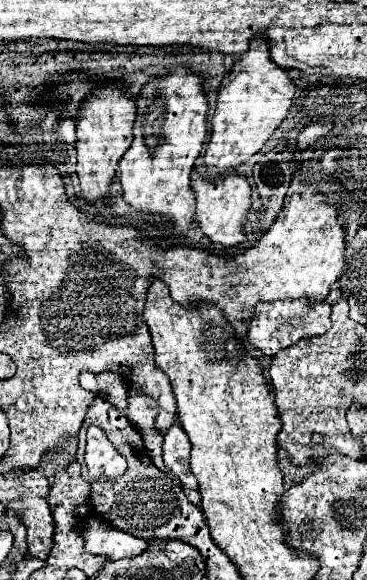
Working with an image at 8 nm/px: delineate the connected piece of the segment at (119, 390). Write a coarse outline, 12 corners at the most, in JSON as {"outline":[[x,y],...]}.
{"outline":[[81,374],[81,386],[105,394],[111,406],[127,412],[125,382],[111,374]]}

